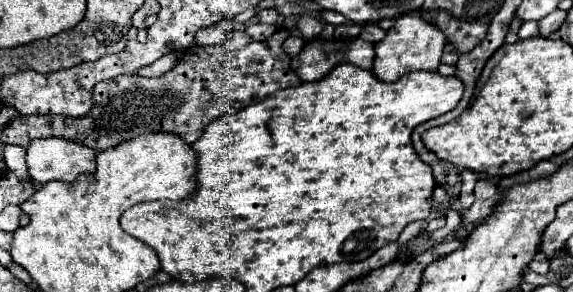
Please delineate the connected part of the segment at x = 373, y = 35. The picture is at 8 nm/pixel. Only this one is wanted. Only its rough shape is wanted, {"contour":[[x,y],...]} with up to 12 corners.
{"contour":[[366,25],[360,39],[378,43],[384,39],[386,31],[378,25]]}

